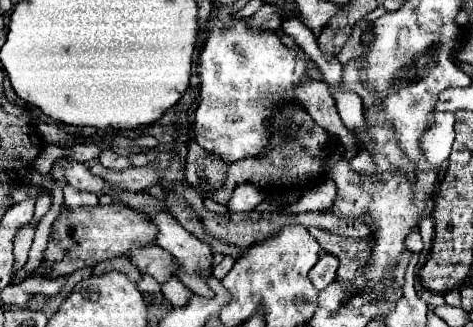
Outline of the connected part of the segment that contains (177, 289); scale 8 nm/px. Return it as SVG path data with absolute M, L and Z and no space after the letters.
M171 277L163 287L161 287L165 299L173 305L173 307L181 307L189 303L189 297L193 295L191 289L187 289L185 285L181 285L181 281L177 281L177 277Z

